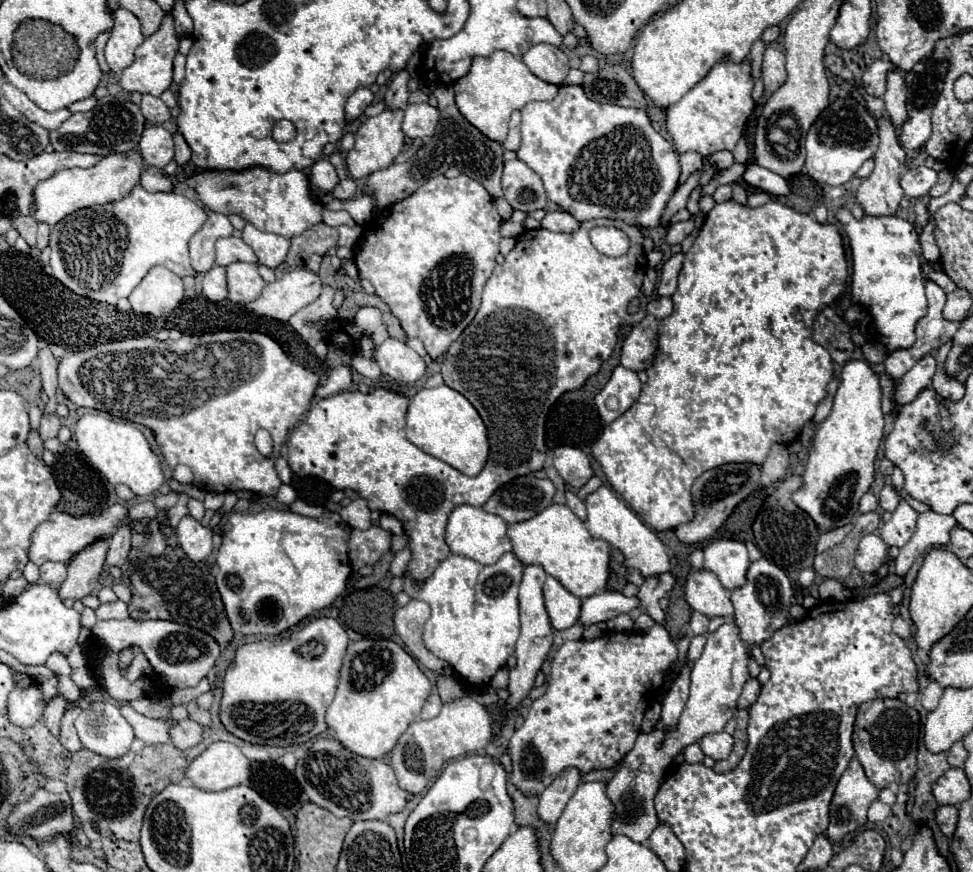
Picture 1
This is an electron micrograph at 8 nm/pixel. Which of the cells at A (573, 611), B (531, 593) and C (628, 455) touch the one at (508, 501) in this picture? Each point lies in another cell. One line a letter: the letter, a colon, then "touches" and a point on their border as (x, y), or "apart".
A: apart
B: apart
C: apart

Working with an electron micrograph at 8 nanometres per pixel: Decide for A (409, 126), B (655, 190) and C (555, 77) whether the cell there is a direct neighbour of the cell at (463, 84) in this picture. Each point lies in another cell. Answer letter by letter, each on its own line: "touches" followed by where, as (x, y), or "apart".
A: apart
B: touches (541, 100)
C: touches (537, 75)

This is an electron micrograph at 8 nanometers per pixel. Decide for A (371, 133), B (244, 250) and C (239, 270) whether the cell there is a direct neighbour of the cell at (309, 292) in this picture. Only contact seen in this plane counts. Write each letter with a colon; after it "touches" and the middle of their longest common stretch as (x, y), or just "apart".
A: apart
B: apart
C: touches (258, 297)

